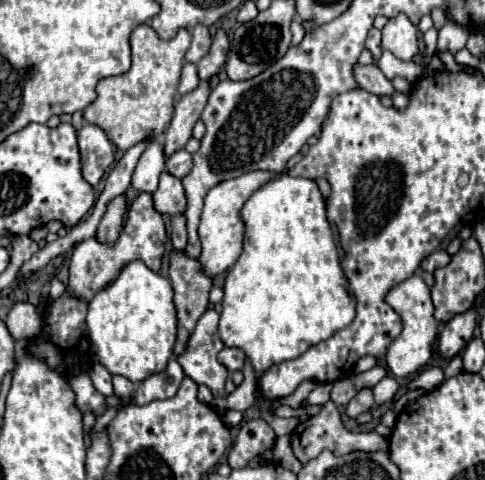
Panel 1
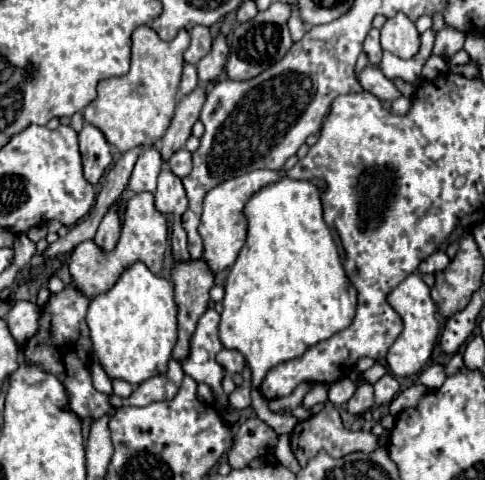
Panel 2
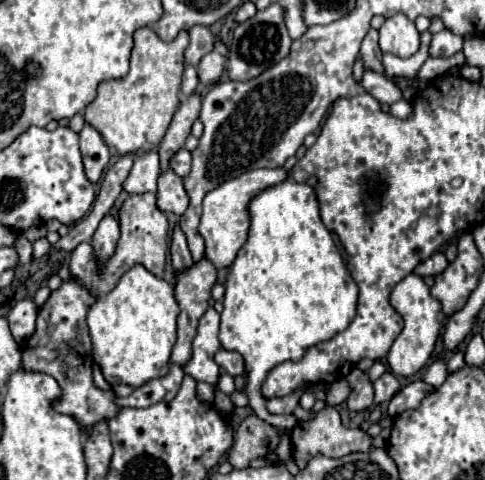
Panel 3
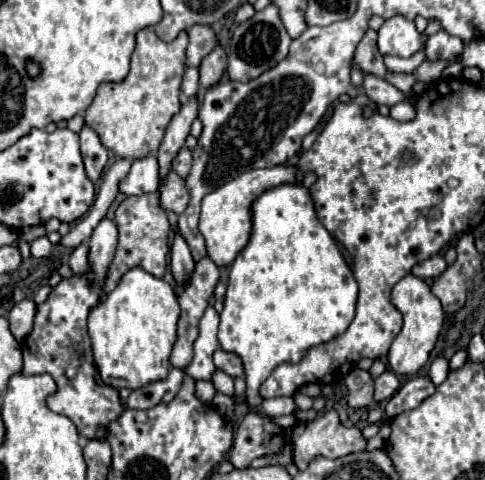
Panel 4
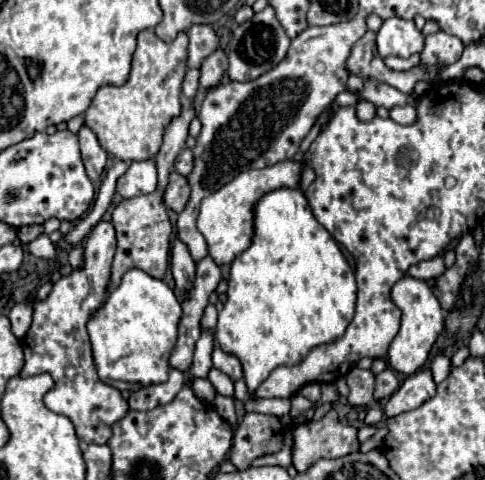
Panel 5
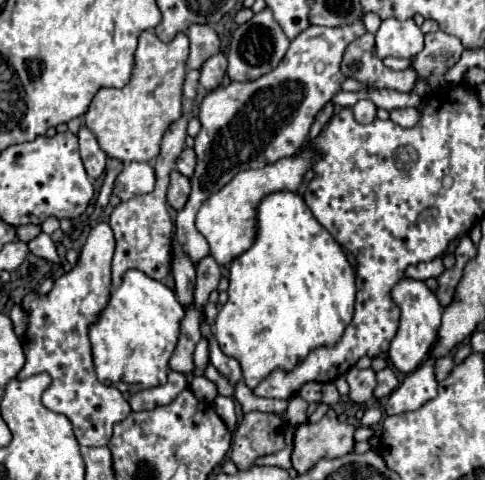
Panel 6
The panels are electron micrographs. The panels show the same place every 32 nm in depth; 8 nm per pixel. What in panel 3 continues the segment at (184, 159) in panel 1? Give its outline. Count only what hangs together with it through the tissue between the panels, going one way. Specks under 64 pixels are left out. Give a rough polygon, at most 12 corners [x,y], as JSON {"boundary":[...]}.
{"boundary":[[186,148],[172,156],[170,168],[180,178],[188,176],[192,156]]}

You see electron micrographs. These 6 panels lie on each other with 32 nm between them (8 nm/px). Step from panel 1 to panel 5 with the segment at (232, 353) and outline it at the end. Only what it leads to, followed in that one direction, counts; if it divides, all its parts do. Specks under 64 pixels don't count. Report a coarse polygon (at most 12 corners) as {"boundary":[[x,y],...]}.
{"boundary":[[216,346],[214,368],[232,380],[242,378],[242,364],[234,354]]}

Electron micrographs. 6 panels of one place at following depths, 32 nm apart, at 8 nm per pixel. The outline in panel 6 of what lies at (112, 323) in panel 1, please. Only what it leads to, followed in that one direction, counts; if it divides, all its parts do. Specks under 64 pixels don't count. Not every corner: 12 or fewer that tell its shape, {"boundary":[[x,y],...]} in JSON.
{"boundary":[[128,270],[89,327],[98,380],[164,384],[184,308]]}

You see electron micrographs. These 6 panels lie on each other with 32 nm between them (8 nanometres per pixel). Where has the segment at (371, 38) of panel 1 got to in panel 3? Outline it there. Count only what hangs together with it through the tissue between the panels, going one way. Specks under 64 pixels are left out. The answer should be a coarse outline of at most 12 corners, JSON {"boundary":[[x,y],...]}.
{"boundary":[[370,28],[360,56],[366,68],[382,72],[378,30]]}

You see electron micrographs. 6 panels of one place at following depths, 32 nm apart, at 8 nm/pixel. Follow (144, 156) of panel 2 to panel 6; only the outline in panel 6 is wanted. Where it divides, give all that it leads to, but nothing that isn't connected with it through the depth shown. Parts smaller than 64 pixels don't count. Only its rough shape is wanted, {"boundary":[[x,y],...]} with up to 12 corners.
{"boundary":[[130,162],[116,178],[114,194],[130,200],[152,192],[150,162]]}

